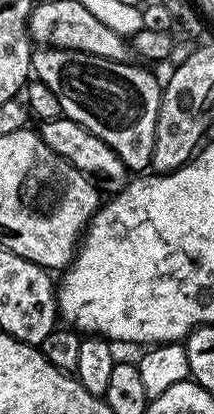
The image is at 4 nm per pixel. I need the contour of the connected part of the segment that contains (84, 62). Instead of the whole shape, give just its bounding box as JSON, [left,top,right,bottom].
[31,48,163,172]

